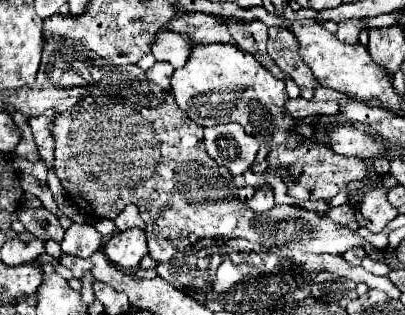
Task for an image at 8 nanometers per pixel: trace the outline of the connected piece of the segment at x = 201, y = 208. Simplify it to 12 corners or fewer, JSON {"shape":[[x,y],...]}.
{"shape":[[86,96],[54,170],[82,214],[136,204],[150,256],[202,238],[382,250],[298,206],[250,212],[202,126]]}

